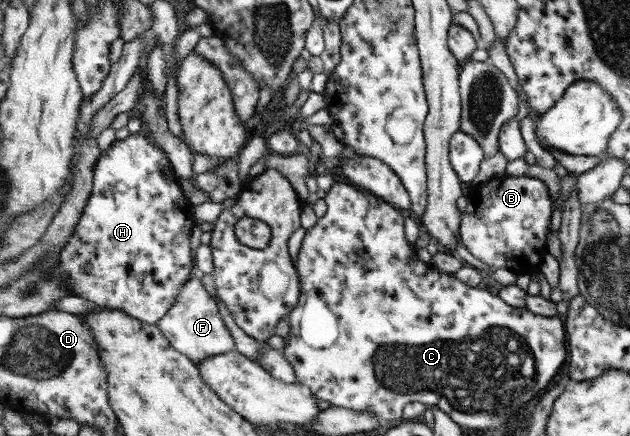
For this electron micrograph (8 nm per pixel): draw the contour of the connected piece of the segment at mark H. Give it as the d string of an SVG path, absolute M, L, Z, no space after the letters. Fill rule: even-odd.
M144 128L139 132L129 134L127 138L121 141L115 141L109 150L103 152L94 168L94 187L88 198L88 205L84 208L80 222L74 228L75 233L69 238L69 244L65 246L65 250L60 254L63 275L65 275L65 279L69 279L69 287L73 289L74 294L77 294L77 297L82 297L99 306L109 306L109 308L121 310L121 312L125 312L147 325L158 325L171 311L171 307L179 299L179 293L183 290L185 284L191 281L191 276L196 272L195 251L191 250L191 235L193 235L194 226L196 225L195 206L183 196L183 190L181 190L181 184L179 184L177 177L178 173L174 171L174 165L171 164L170 157L151 140L149 133Z

